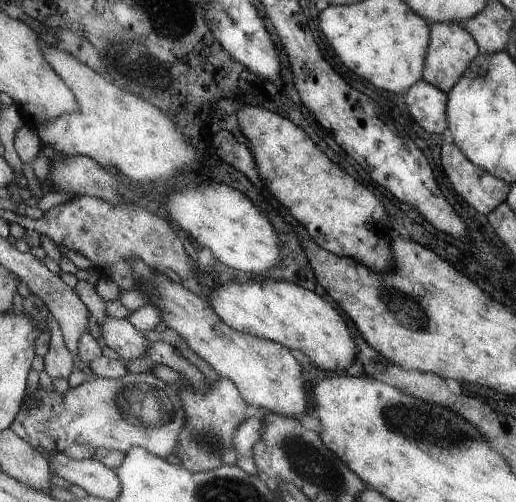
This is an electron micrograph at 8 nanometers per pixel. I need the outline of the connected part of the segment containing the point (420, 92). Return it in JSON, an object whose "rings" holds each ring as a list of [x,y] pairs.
{"rings":[[[423,78],[412,85],[404,95],[408,112],[422,129],[446,136],[450,123],[447,121],[448,95]]]}

